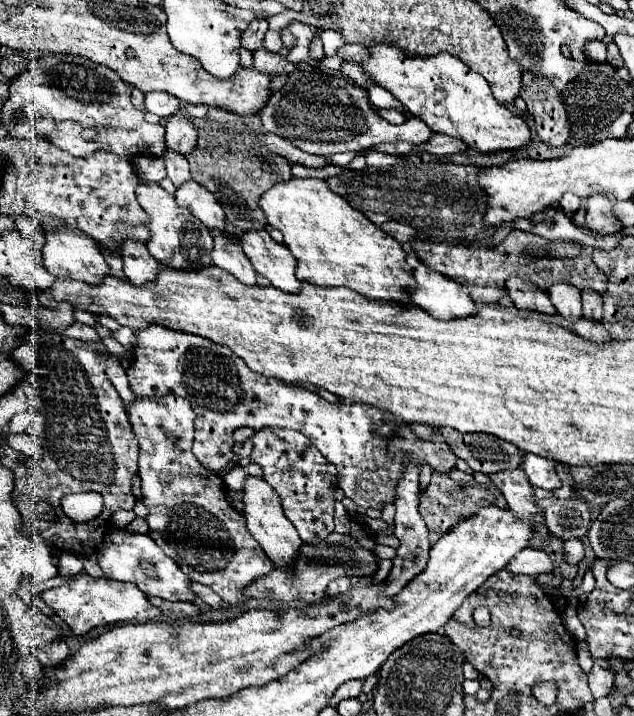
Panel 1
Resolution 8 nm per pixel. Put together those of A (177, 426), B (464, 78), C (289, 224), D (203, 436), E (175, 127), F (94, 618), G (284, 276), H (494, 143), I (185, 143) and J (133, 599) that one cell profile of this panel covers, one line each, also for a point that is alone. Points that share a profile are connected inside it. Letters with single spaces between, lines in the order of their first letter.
A
B H
C
D
E I
F J
G

